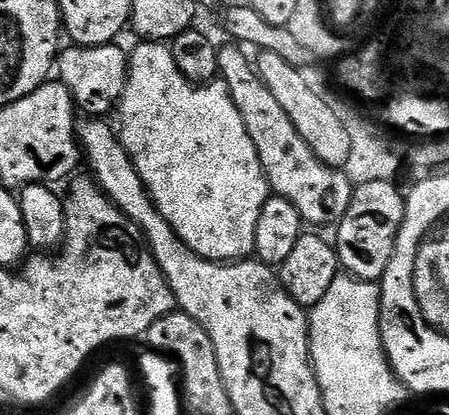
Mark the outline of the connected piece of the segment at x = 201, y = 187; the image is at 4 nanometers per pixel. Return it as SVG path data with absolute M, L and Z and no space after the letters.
M143 40L138 44L135 51L130 51L127 87L117 107L117 133L125 152L129 152L161 216L169 220L173 232L177 232L197 256L210 262L250 259L255 253L257 220L267 203L269 187L257 148L253 148L253 140L249 140L249 132L245 132L245 120L241 120L241 112L237 112L229 88L222 80L208 82L206 86L194 86L185 80L167 42Z

